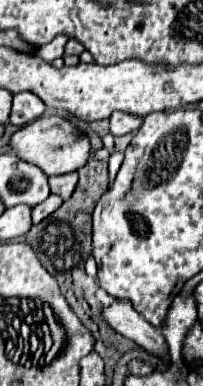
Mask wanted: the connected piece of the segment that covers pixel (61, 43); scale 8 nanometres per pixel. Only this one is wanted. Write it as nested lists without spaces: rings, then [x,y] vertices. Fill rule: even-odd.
[[[59,34],[59,36],[55,36],[55,40],[53,40],[53,42],[49,42],[49,44],[41,46],[37,54],[39,54],[43,60],[47,60],[47,62],[53,62],[55,58],[61,58],[61,56],[63,56],[63,50],[65,50],[65,44],[67,44],[67,40],[69,40],[69,36],[65,36],[65,34]]]

